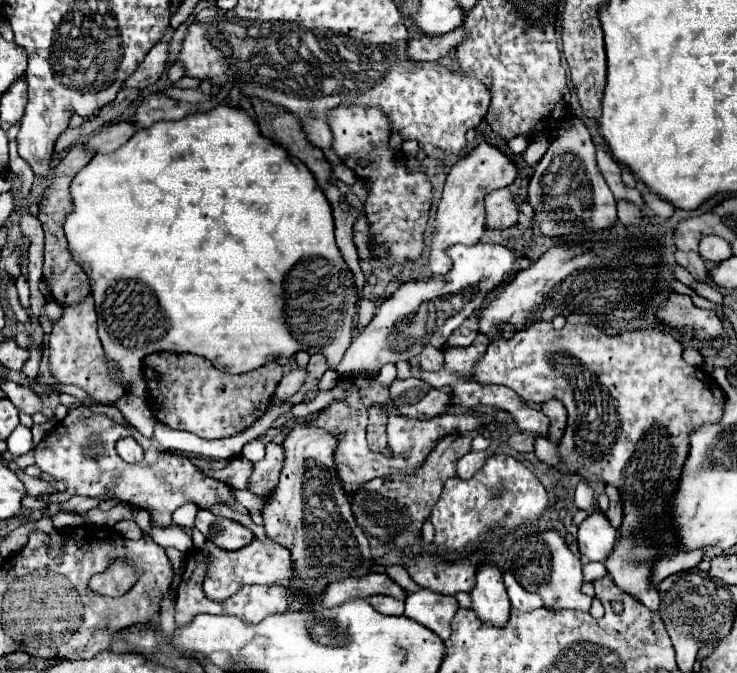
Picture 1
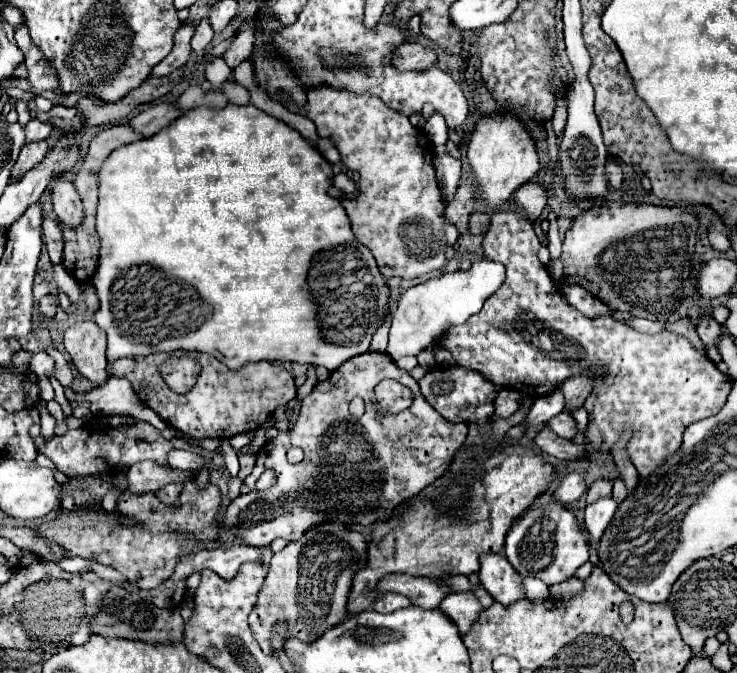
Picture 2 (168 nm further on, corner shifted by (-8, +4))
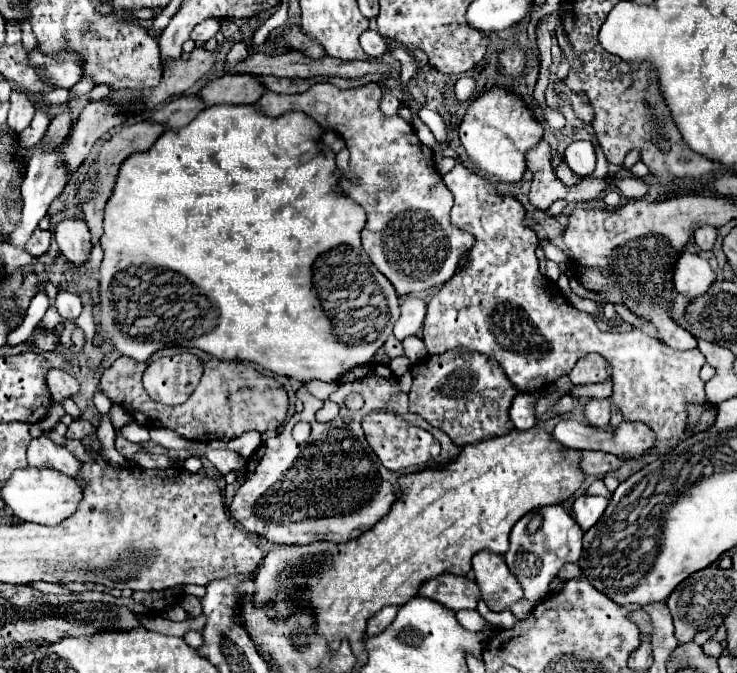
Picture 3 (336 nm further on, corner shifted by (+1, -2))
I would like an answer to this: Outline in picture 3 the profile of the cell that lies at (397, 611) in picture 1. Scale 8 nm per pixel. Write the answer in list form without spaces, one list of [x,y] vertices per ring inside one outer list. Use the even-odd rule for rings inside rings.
[[[384,606],[380,612],[376,612],[376,614],[368,620],[368,628],[366,628],[368,636],[380,634],[380,632],[396,618],[396,612],[398,612],[396,606]]]

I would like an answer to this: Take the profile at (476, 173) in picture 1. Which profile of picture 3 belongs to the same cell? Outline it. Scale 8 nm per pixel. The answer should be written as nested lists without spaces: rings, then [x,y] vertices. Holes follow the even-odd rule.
[[[492,88],[478,96],[466,110],[458,130],[468,158],[486,178],[496,178],[500,184],[516,184],[522,180],[526,170],[526,152],[532,150],[544,134],[544,128],[534,120],[524,102],[504,88]]]

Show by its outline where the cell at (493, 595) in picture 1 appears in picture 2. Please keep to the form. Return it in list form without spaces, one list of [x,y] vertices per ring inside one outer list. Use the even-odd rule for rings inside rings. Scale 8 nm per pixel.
[[[483,554],[479,580],[485,586],[485,590],[493,596],[493,600],[503,606],[525,598],[521,586],[523,576],[515,572],[505,554]]]

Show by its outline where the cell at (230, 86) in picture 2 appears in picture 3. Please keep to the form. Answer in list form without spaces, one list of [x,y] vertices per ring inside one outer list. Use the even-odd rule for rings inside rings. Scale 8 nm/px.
[[[318,82],[318,84],[310,86],[310,88],[308,88],[306,92],[302,92],[302,94],[276,94],[276,92],[264,92],[264,94],[260,96],[260,100],[258,100],[256,104],[252,104],[252,106],[254,106],[258,112],[268,114],[268,116],[282,116],[284,112],[290,112],[290,110],[304,112],[304,114],[308,114],[322,130],[334,130],[334,132],[338,132],[338,134],[344,138],[346,148],[350,150],[348,170],[356,176],[356,182],[352,182],[352,180],[346,178],[346,176],[340,176],[338,186],[346,192],[348,198],[352,198],[356,204],[360,204],[360,206],[366,210],[366,226],[364,226],[364,230],[362,230],[362,246],[364,246],[368,258],[370,258],[372,264],[392,282],[392,286],[396,288],[396,294],[398,294],[398,296],[406,296],[406,294],[416,294],[416,292],[422,292],[422,290],[428,290],[428,288],[432,288],[432,286],[440,286],[440,284],[448,282],[448,280],[454,276],[454,272],[458,270],[458,260],[460,260],[460,256],[472,248],[474,236],[468,234],[468,232],[456,230],[456,228],[450,224],[450,220],[448,220],[448,214],[450,214],[450,208],[452,208],[452,204],[454,204],[454,198],[452,198],[452,194],[446,190],[446,186],[444,186],[444,182],[442,182],[442,178],[440,178],[440,174],[438,174],[438,170],[436,170],[436,166],[434,166],[434,152],[418,140],[414,128],[412,128],[406,120],[402,120],[398,114],[396,114],[396,116],[386,116],[386,114],[380,112],[380,108],[378,108],[380,96],[382,96],[382,90],[380,90],[378,84],[366,84],[366,86],[360,86],[360,88],[342,90],[342,88],[334,86],[334,84]]]

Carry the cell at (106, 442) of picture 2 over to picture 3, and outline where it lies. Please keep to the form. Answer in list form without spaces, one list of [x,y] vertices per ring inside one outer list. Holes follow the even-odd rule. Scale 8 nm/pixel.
[[[46,434],[34,438],[28,446],[28,464],[36,468],[52,468],[68,476],[78,476],[80,462],[78,458],[60,444],[54,444]]]

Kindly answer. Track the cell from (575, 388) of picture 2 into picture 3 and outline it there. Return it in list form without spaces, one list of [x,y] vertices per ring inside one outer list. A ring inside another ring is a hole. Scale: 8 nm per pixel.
[[[588,354],[576,362],[570,372],[572,384],[598,384],[610,378],[610,366],[600,354]]]

